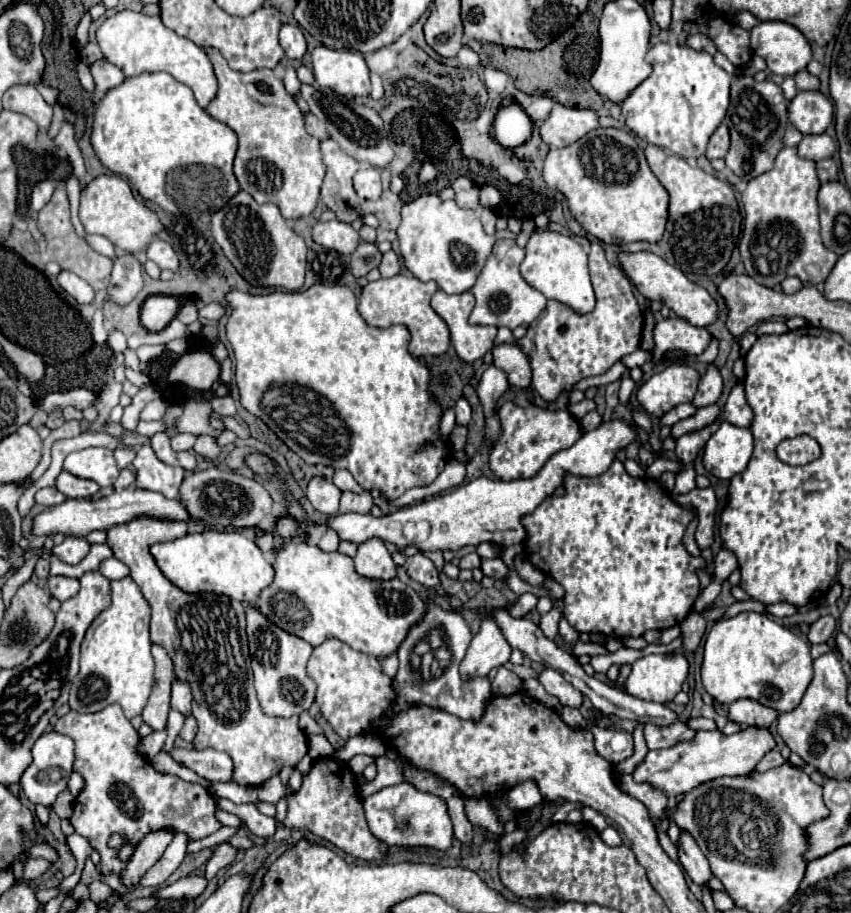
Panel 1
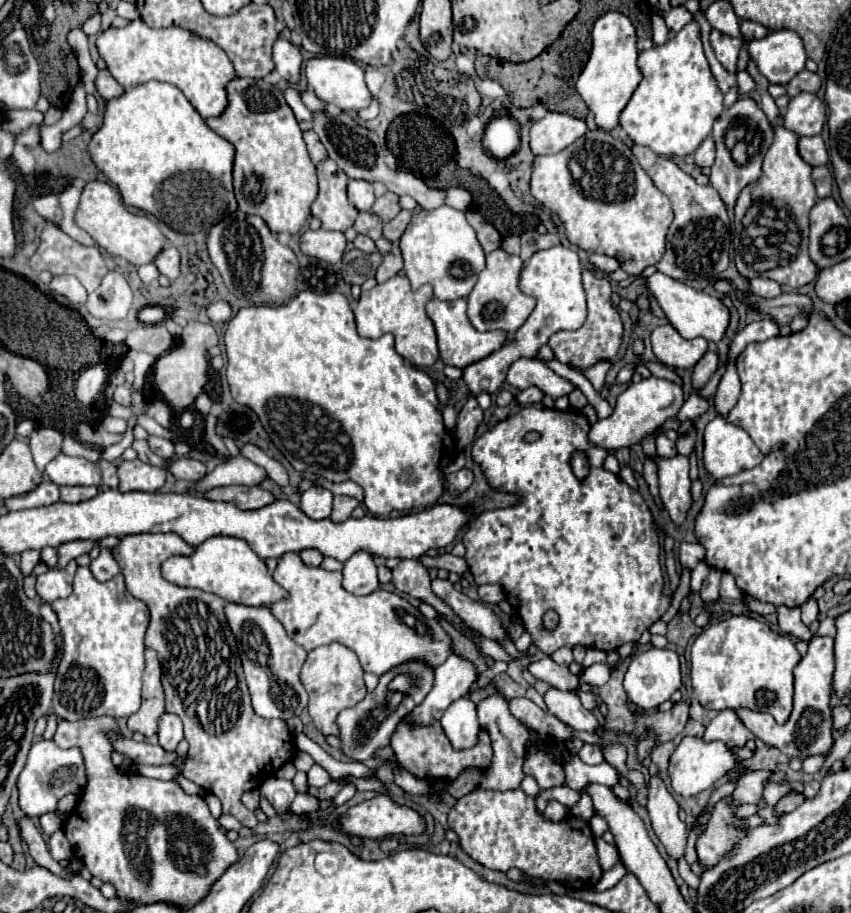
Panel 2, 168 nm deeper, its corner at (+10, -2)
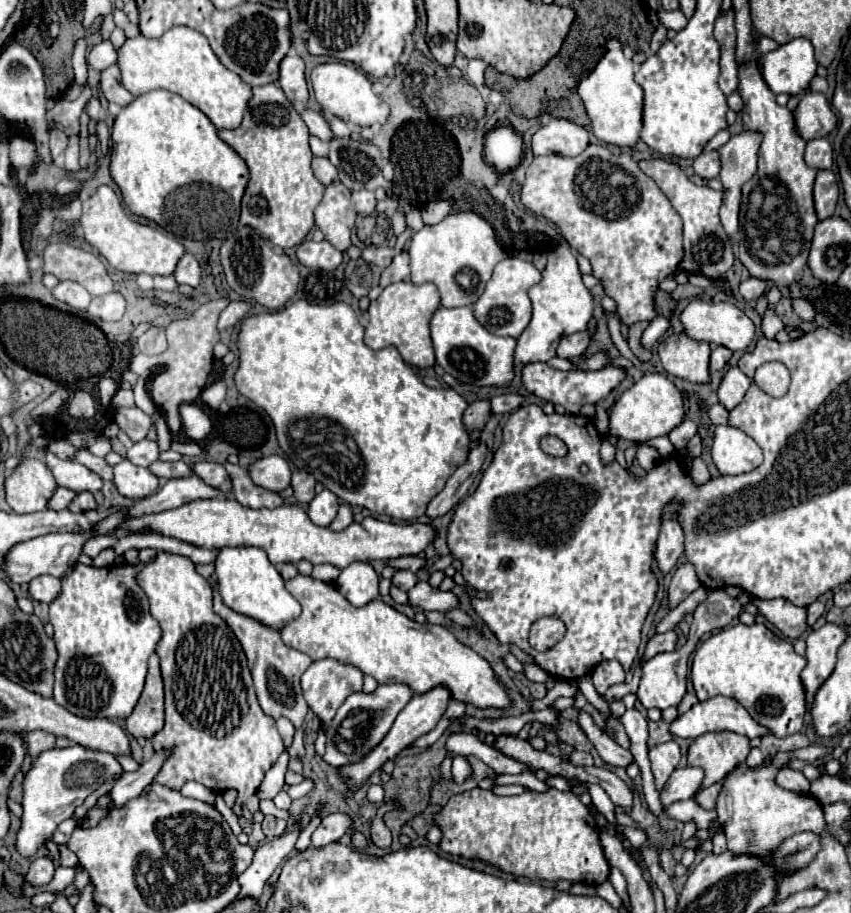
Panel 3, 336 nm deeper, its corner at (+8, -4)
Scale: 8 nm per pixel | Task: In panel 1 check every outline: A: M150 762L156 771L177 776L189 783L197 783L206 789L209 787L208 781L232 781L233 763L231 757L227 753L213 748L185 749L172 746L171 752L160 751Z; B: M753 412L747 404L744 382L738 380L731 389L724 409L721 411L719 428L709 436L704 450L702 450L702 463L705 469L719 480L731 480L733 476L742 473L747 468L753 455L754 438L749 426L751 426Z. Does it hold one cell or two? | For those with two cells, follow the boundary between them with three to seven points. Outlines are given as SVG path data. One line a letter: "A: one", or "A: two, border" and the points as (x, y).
A: two, border (169, 752), (178, 763), (208, 780)
B: two, border (721, 420), (724, 419), (737, 426), (747, 428)

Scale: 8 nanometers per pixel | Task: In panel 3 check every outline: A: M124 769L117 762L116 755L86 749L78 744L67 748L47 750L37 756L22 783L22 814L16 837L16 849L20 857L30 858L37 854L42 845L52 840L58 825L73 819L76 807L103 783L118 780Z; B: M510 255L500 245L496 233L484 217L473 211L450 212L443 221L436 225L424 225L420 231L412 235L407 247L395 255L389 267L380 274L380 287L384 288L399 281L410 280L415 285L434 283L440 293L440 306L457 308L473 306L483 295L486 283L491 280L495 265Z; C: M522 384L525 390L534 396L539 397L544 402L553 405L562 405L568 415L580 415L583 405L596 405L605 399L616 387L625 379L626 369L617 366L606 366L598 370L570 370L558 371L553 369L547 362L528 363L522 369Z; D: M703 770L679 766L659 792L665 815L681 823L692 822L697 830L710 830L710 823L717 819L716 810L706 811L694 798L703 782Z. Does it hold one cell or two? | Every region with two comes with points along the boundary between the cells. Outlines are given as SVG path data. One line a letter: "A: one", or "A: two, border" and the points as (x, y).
A: one
B: two, border (406, 248), (409, 255), (409, 278)
C: one
D: two, border (693, 798), (675, 800), (664, 808)

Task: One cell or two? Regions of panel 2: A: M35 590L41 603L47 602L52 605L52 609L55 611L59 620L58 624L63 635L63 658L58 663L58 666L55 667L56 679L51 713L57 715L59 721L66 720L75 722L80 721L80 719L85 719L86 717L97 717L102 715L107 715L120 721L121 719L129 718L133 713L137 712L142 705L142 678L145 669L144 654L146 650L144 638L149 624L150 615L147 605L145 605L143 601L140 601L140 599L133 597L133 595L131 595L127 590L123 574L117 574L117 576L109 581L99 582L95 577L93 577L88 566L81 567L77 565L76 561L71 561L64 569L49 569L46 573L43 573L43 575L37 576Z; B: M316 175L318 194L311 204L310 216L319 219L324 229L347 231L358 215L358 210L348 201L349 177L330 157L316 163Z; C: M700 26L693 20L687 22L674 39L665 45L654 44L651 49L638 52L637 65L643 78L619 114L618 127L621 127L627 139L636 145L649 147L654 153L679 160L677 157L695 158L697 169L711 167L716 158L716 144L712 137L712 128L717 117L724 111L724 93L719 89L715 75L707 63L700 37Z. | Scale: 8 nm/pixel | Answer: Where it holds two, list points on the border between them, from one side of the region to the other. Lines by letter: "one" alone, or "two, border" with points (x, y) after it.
A: two, border (78, 566), (74, 572), (70, 593), (67, 596), (56, 598), (50, 604)
B: one
C: two, border (711, 134), (698, 145), (692, 155)

